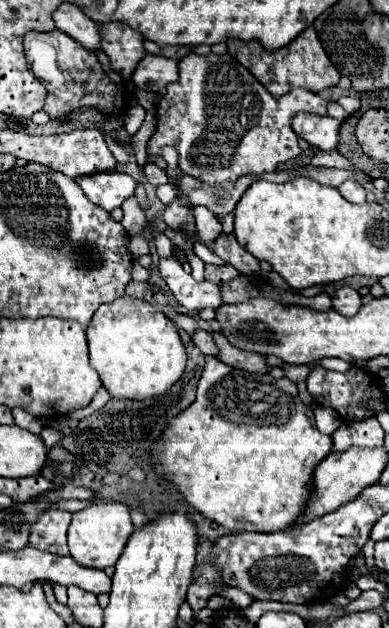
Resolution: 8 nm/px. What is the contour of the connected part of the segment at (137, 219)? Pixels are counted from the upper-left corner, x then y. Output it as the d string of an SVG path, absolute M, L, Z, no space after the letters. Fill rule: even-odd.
M135 196L129 198L121 208L123 208L123 212L125 212L125 216L123 216L123 220L121 220L121 226L125 228L125 232L127 232L129 236L139 236L139 234L143 234L143 230L147 228L147 216L145 216L145 212L139 208Z

